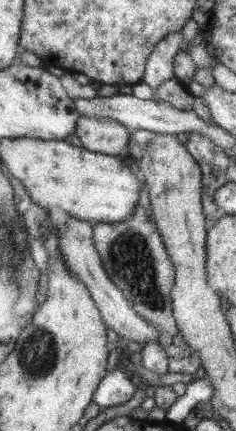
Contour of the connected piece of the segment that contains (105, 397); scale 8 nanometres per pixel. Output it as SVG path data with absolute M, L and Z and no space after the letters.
M116 369L107 373L106 377L98 383L96 391L93 392L93 401L99 407L114 407L130 401L134 393L136 387L130 376Z

